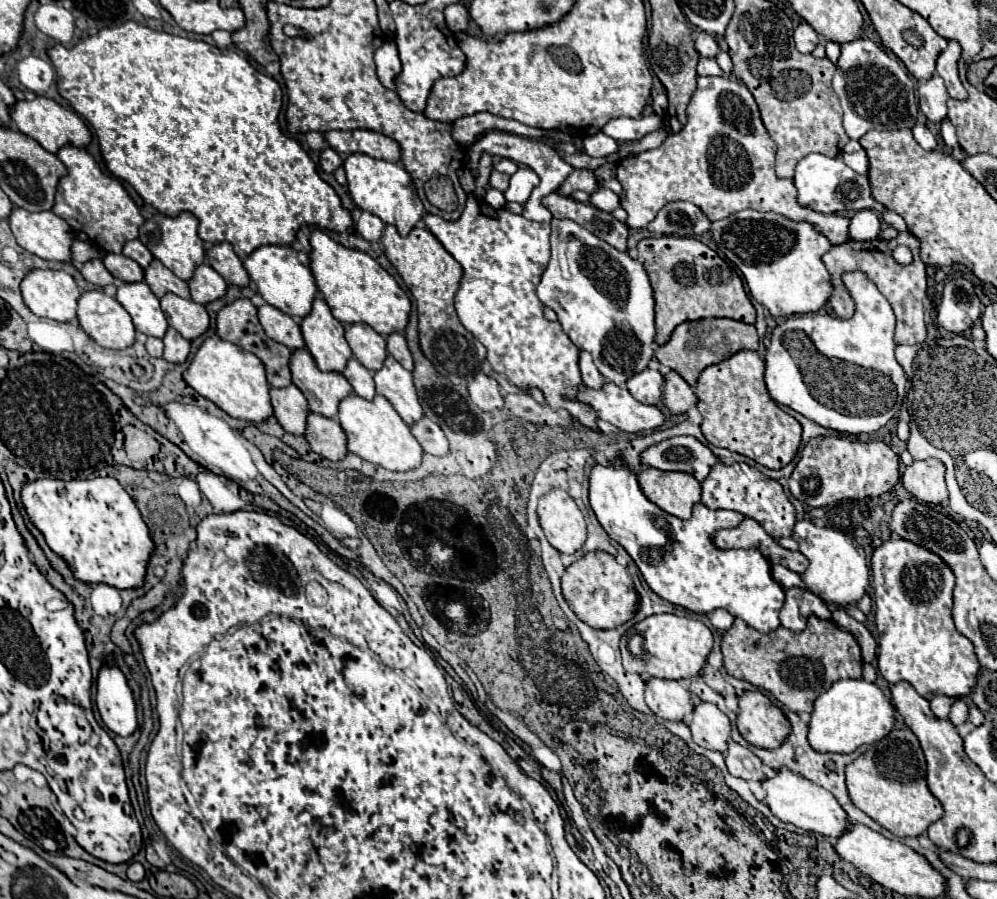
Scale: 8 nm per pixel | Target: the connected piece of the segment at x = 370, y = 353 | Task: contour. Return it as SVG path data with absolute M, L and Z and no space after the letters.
M351 324L345 328L345 338L353 350L353 356L371 372L377 372L379 368L383 368L383 360L387 358L387 342L381 334L377 334L371 326L367 324Z

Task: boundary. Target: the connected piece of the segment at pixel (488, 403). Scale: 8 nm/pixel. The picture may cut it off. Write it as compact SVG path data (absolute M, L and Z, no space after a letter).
M477 372L473 382L469 384L469 396L481 410L501 410L503 408L503 396L499 390L499 384L495 378Z

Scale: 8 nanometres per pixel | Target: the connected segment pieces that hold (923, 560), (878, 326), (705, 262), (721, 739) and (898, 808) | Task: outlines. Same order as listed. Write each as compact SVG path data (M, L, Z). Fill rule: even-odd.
M889 538L879 548L875 548L871 558L871 570L873 570L875 604L877 604L875 624L879 630L877 664L885 680L889 684L907 680L927 700L931 700L937 694L947 694L947 696L971 694L979 674L979 660L975 656L971 640L967 640L953 624L951 608L953 608L955 574L951 572L951 568L947 568L947 564L943 564L943 558L935 556L935 552L927 552L927 548L919 544L911 544L909 540Z
M847 272L843 282L855 298L855 314L849 320L827 312L801 314L779 324L765 356L765 382L777 404L793 408L823 428L871 434L901 408L907 378L895 360L895 314L887 298L863 272Z
M659 236L645 238L637 244L639 262L643 262L655 292L655 342L661 346L669 340L675 326L685 320L701 318L733 318L755 324L757 312L743 288L737 272L709 246L695 238Z
M699 702L693 712L693 724L689 726L693 740L707 750L725 752L731 738L731 720L715 706Z
M895 728L845 768L849 798L859 810L895 836L921 836L929 824L943 816L941 802L927 788L925 768L927 766L917 736L909 728Z

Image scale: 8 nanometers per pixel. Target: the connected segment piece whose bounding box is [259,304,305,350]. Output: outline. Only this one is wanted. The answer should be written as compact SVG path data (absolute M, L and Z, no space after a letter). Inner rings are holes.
M263 304L259 308L259 322L261 322L261 326L263 326L263 330L267 332L269 338L285 344L289 350L305 348L303 334L299 332L297 320L293 320L289 314L277 310L275 306Z

